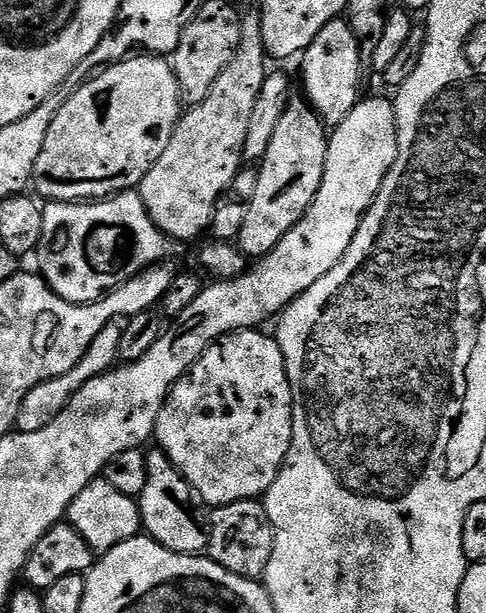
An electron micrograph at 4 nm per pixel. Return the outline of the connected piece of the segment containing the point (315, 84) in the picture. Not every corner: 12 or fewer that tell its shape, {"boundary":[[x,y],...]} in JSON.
{"boundary":[[343,17],[308,46],[307,101],[325,127],[362,97],[360,45]]}

